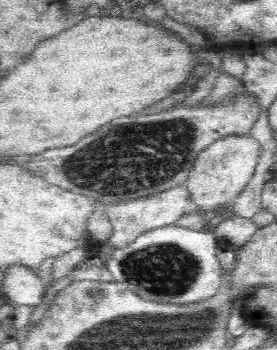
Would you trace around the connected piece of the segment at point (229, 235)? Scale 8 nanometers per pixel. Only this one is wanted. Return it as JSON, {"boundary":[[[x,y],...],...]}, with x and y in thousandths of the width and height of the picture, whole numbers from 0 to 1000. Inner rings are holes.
{"boundary":[[[856,614],[798,629],[809,629],[809,634],[765,640],[765,651],[780,651],[780,657],[765,657],[765,663],[780,671],[791,697],[838,700],[845,709],[870,709],[935,654],[910,637],[910,626]]]}

